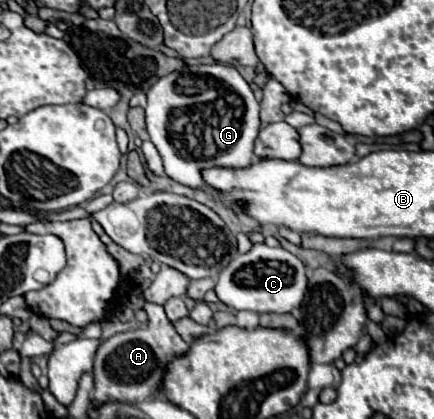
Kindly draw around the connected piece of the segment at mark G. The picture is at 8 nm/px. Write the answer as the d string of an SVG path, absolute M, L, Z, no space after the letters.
M224 63L186 65L150 87L146 127L170 179L192 189L210 189L202 179L204 169L244 169L252 165L254 139L260 127L258 111L258 101L236 67Z

